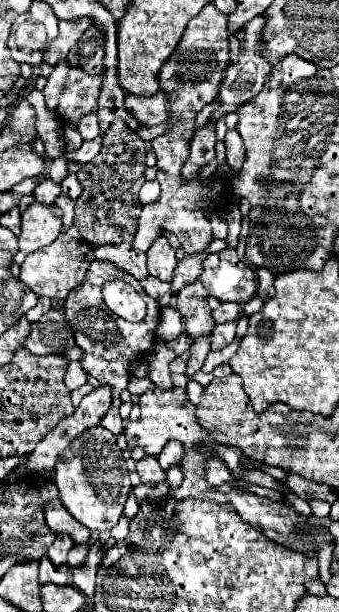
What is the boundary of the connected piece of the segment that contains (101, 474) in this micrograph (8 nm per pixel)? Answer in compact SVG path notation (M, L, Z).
M102 426L86 430L58 456L54 466L54 480L66 510L88 530L98 532L110 530L118 524L128 492L132 490L128 466L122 458L122 450L116 446L116 436Z

